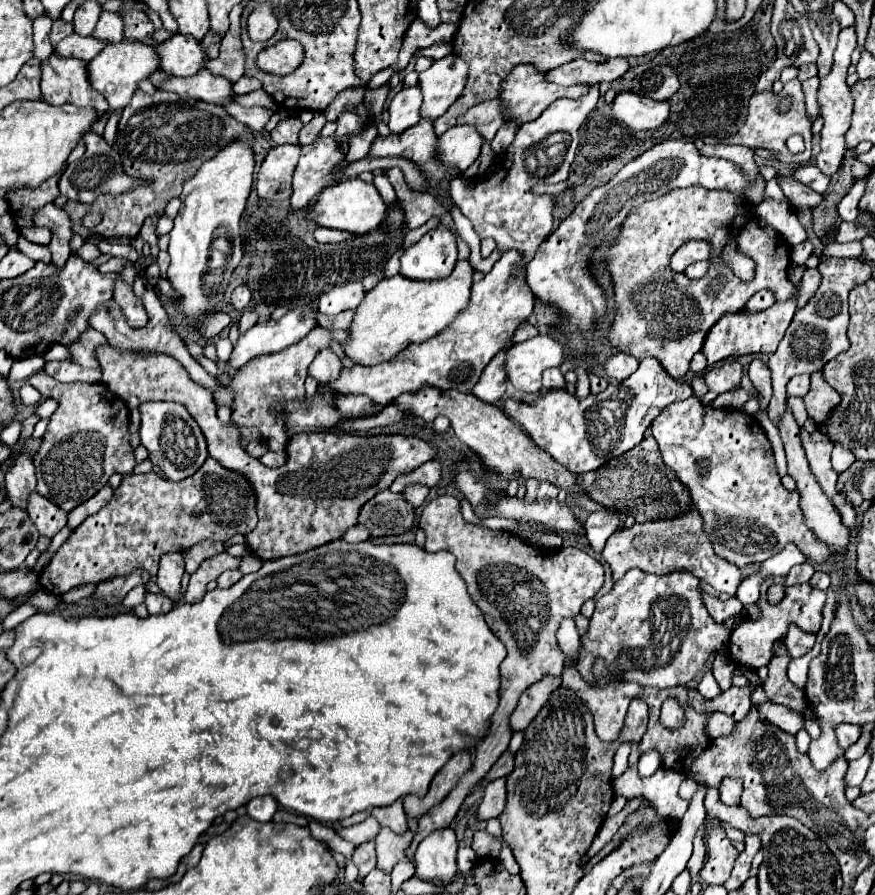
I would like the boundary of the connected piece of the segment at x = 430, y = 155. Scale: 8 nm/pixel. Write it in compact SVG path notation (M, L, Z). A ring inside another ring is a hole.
M421 119L415 127L401 135L377 137L371 145L369 157L405 157L413 161L419 169L427 171L435 181L451 181L457 177L453 169L447 169L437 161L437 135L433 133L433 121Z

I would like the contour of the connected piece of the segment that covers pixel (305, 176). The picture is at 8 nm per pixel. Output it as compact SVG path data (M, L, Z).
M333 137L317 139L311 145L301 145L299 165L293 175L293 195L289 213L297 213L315 193L323 191L323 187L327 187L329 183L339 181L343 177L343 169L339 169L337 173L333 171L343 161L343 151L337 149Z

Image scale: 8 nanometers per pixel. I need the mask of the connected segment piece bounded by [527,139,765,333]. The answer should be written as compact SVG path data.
M667 139L653 145L641 157L625 165L621 173L613 181L609 181L609 185L593 189L593 193L585 201L581 201L581 205L577 205L577 209L541 243L535 257L527 263L527 285L539 299L553 303L563 313L565 323L559 323L563 331L585 333L599 317L605 315L607 301L603 289L595 283L587 269L587 257L605 239L611 239L617 233L629 209L633 209L633 205L661 197L673 187L689 187L695 183L703 185L705 189L745 191L745 195L753 203L763 201L763 177L759 177L757 181L749 181L731 161L701 157L691 141Z

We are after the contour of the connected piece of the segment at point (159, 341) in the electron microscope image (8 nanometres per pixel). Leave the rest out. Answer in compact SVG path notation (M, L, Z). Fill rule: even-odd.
M143 279L143 303L145 303L147 313L149 313L149 325L147 325L145 329L133 329L133 327L129 327L129 323L127 323L125 315L121 313L121 309L119 309L119 305L117 305L115 299L111 299L111 301L99 305L97 311L89 317L87 323L89 323L93 329L97 329L99 333L103 333L103 335L107 337L107 341L109 341L113 347L119 347L119 349L125 349L125 351L155 351L155 353L173 355L173 357L179 359L181 365L189 371L189 375L191 375L193 381L197 381L199 385L211 389L211 393L213 393L213 397L215 397L215 403L225 403L225 405L229 405L229 401L231 401L231 397L229 397L229 393L227 393L229 389L225 389L223 385L217 385L215 377L211 377L211 375L189 355L189 351L185 349L185 345L183 345L179 333L173 329L171 319L169 319L169 315L165 313L161 301L157 299L155 291L145 283L145 279Z

